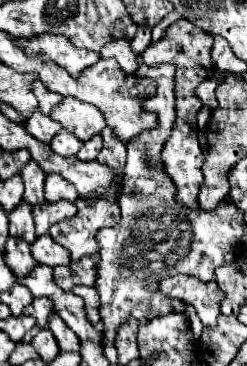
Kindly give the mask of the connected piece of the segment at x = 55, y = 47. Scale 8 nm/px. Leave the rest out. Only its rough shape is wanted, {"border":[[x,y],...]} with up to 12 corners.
{"border":[[60,35],[30,37],[26,53],[66,67],[70,75],[94,65],[98,53],[76,49]]}

